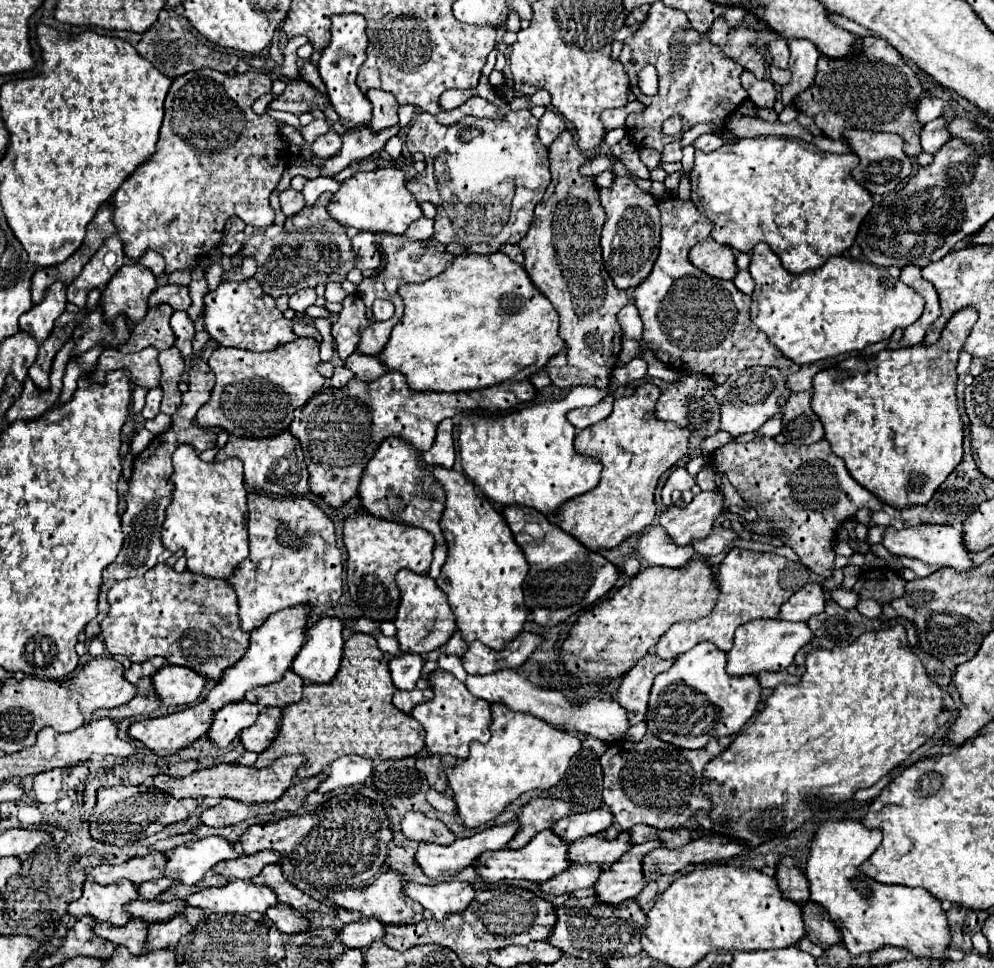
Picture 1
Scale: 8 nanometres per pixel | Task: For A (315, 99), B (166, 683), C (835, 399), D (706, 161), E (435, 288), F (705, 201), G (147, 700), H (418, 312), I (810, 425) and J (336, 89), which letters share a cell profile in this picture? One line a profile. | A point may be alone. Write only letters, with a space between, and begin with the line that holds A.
A
B
C
D F
E H
G
I
J

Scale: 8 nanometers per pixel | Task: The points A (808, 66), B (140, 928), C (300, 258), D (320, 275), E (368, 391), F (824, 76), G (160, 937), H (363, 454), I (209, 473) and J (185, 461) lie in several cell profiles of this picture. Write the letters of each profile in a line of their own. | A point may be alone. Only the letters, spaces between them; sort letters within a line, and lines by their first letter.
A
B
C D
E H
F
G
I J

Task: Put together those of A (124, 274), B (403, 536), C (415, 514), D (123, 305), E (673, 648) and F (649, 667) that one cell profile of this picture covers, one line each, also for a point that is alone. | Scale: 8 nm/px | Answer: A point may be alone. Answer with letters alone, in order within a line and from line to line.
A D
B
C
E
F

